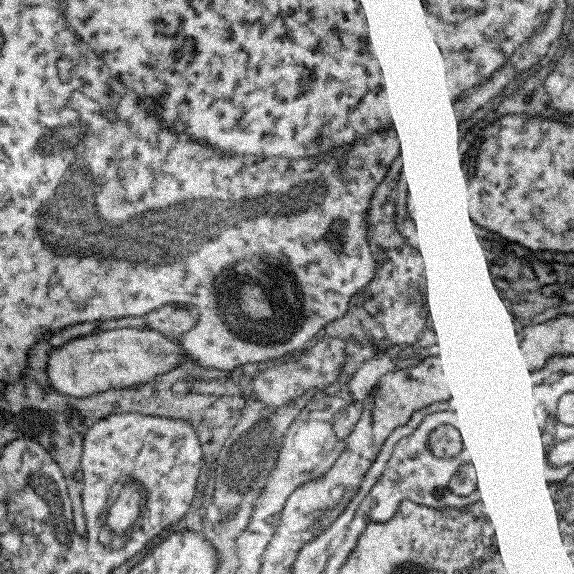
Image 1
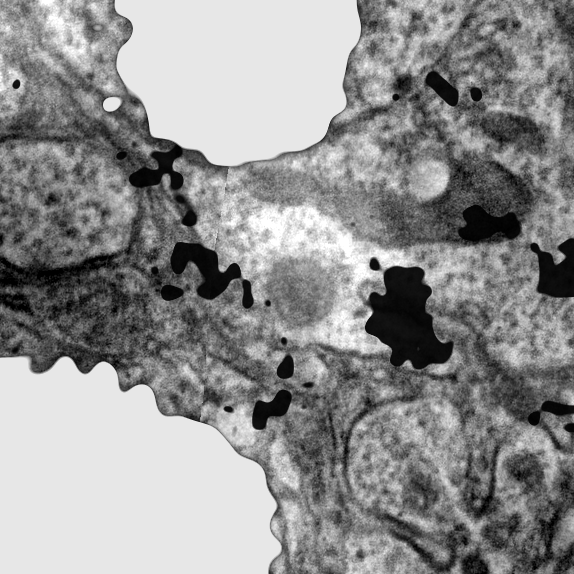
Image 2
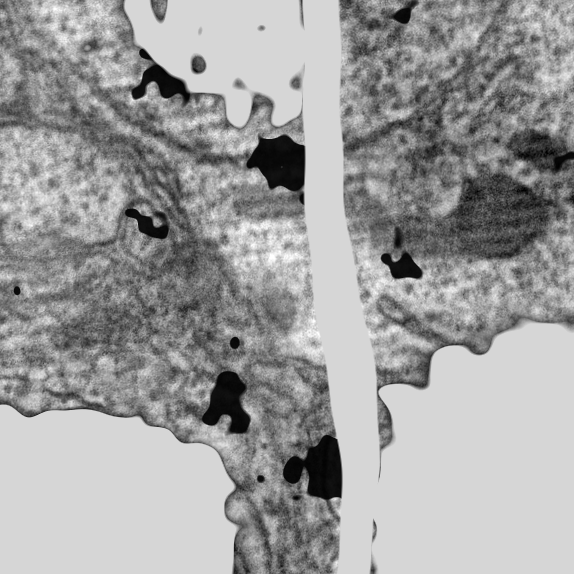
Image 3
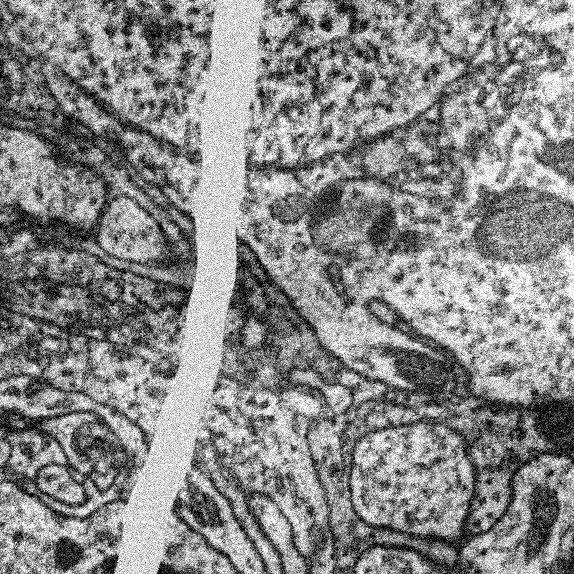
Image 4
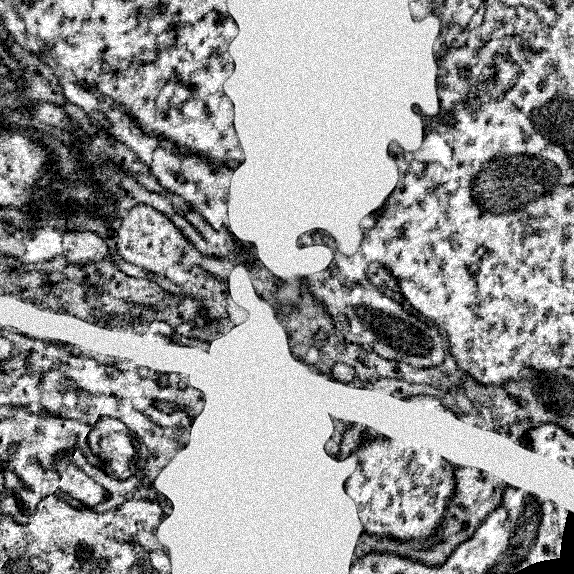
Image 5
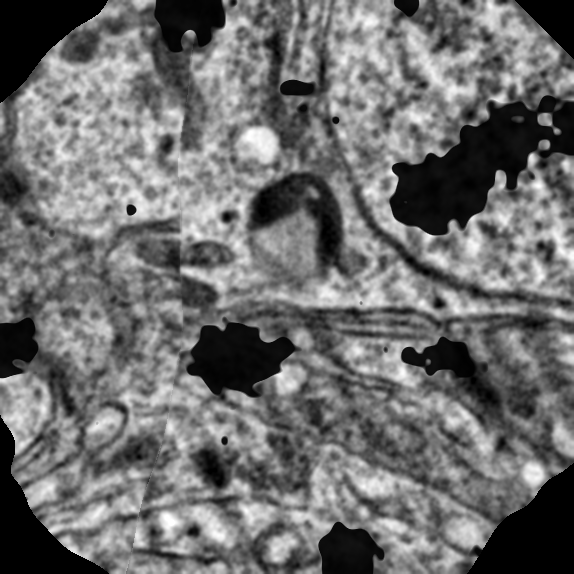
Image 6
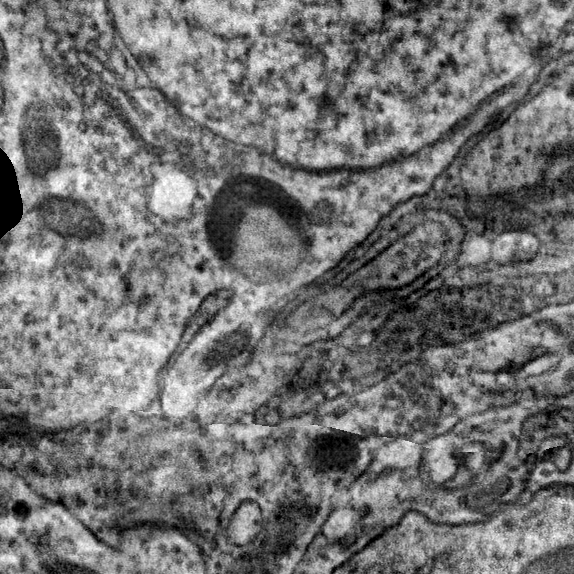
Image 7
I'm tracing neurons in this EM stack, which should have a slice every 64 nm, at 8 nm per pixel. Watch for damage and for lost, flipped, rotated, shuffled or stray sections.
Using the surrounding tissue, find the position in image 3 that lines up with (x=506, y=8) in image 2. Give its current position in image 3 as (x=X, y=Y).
(x=525, y=22)

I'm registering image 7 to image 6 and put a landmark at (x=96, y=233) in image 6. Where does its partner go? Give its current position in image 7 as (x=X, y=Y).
(x=138, y=398)

